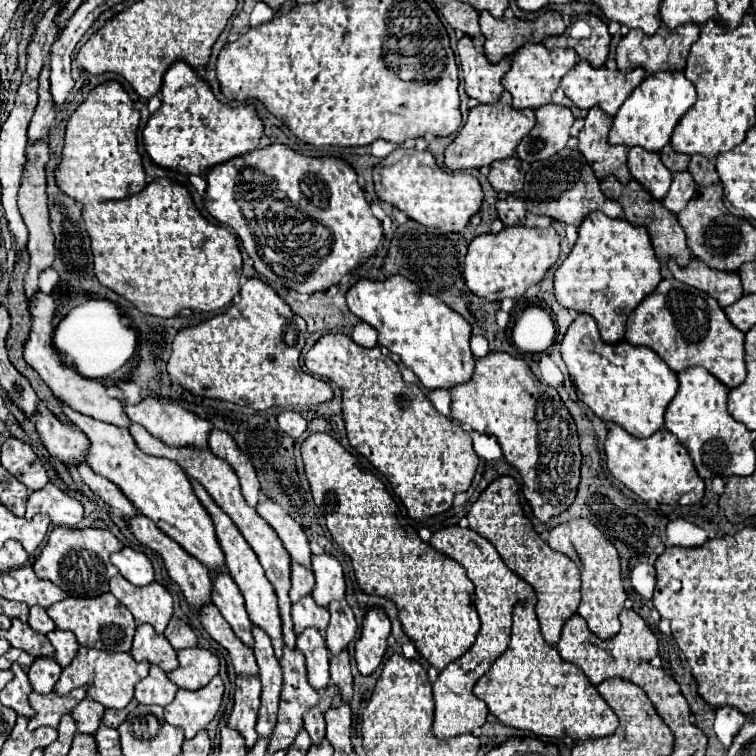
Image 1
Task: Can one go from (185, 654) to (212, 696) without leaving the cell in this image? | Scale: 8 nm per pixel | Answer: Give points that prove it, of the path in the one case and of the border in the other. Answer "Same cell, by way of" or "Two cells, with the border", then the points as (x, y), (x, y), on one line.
Two cells, with the border (179, 688), (189, 690), (201, 689), (202, 687), (206, 687), (206, 685), (208, 685), (208, 683), (210, 683), (210, 681), (216, 675), (218, 675)

